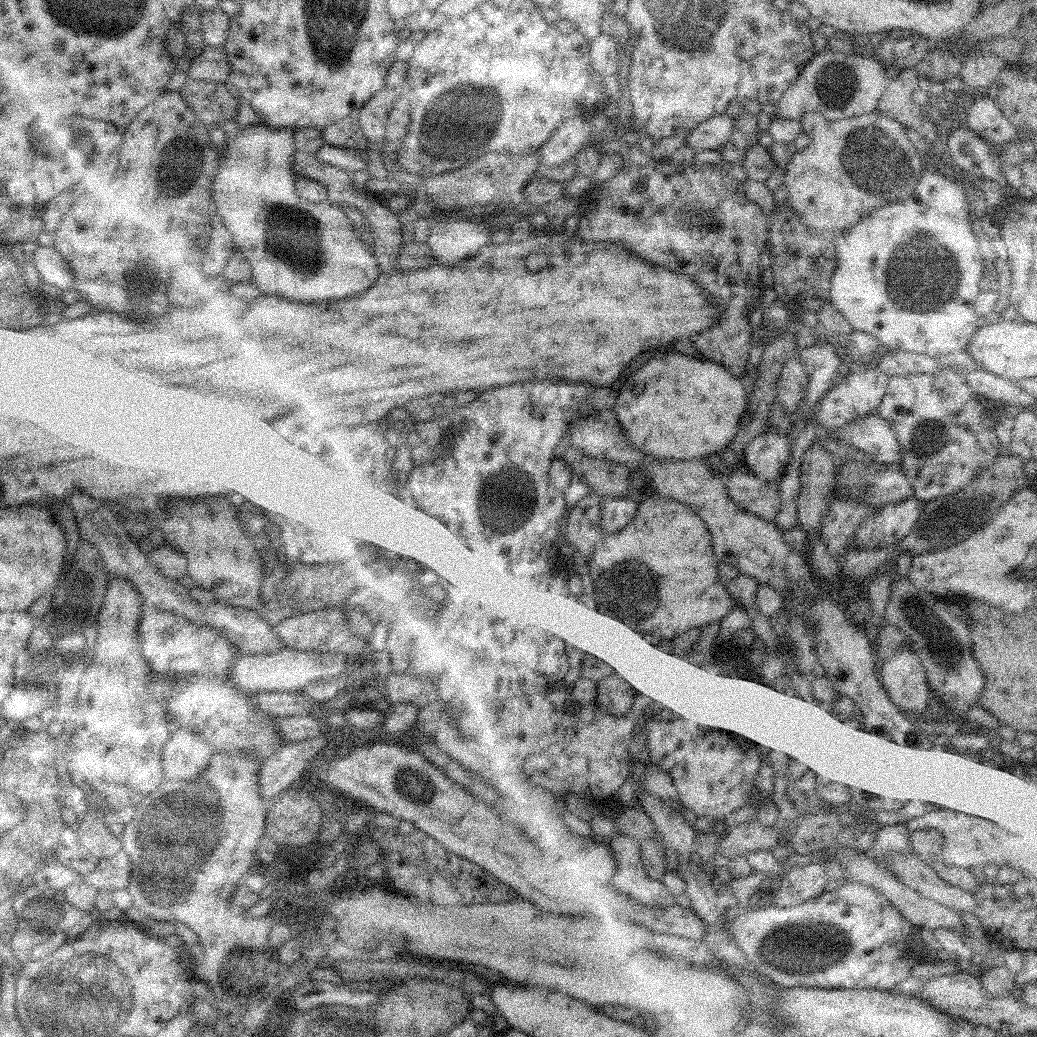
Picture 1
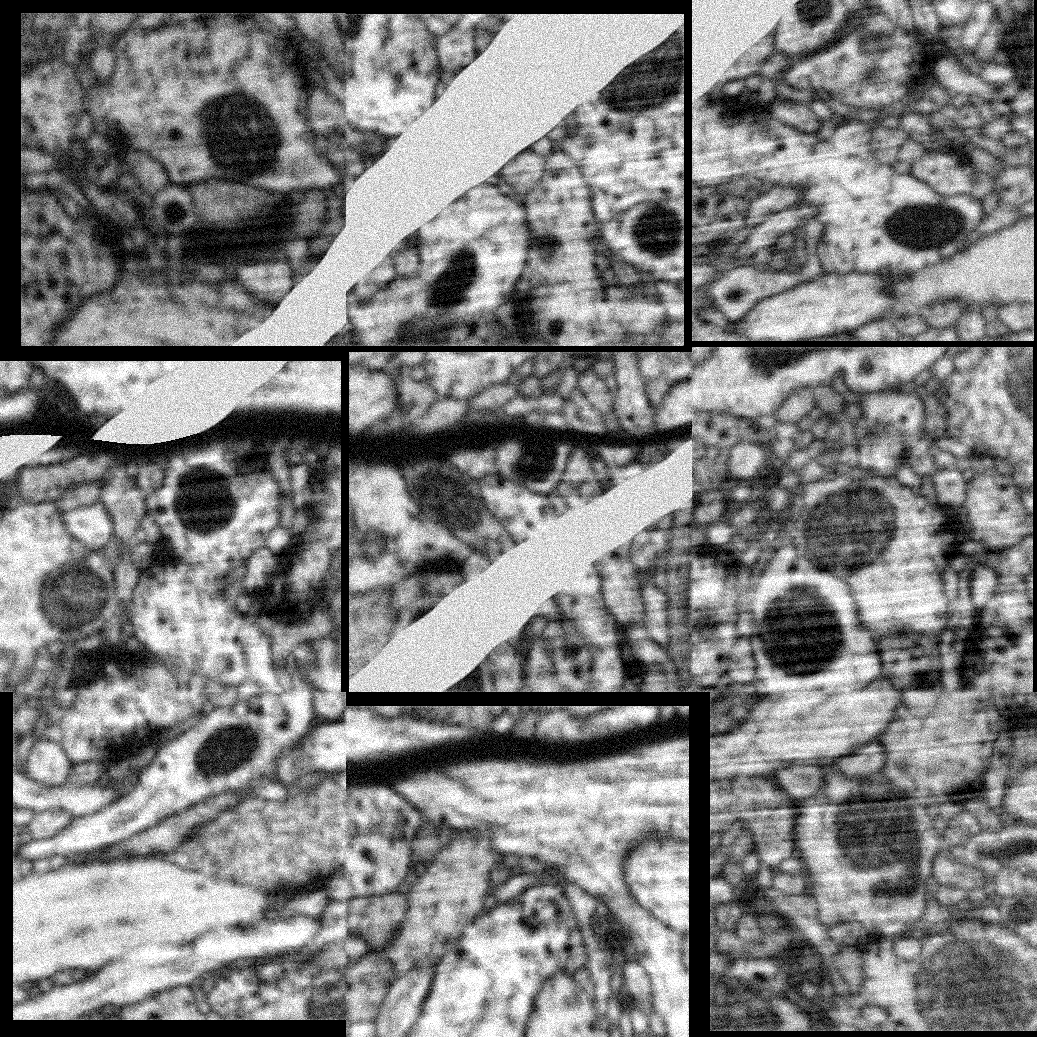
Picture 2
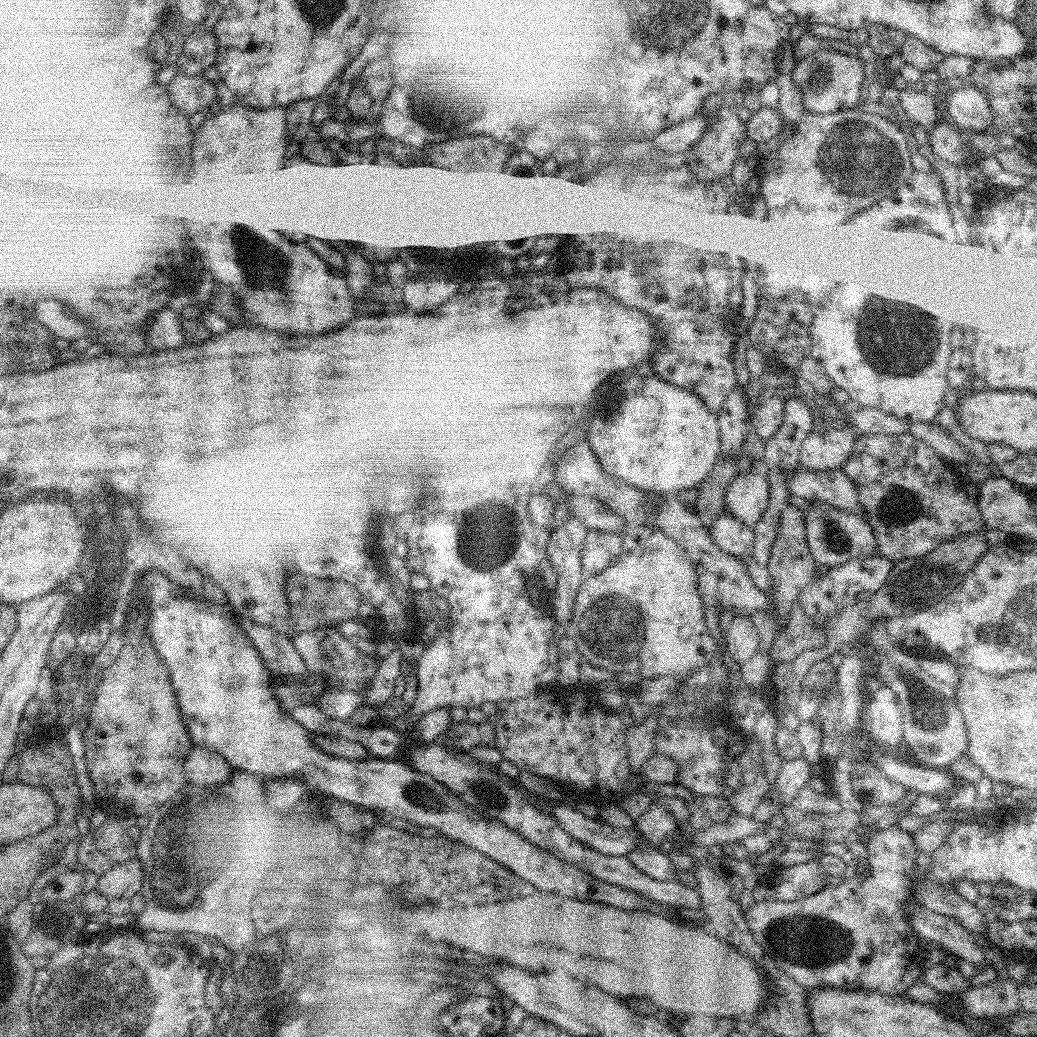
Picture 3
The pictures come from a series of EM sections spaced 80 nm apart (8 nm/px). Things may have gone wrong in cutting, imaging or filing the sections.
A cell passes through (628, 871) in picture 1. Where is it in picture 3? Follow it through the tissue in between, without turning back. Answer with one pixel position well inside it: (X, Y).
(651, 862)

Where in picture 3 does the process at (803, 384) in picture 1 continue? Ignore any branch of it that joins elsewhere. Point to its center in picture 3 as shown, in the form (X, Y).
(767, 417)

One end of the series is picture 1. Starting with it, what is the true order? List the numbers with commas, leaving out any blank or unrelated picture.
1, 3, 2

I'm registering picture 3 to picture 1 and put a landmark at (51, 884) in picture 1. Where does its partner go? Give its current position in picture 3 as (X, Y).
(68, 890)

